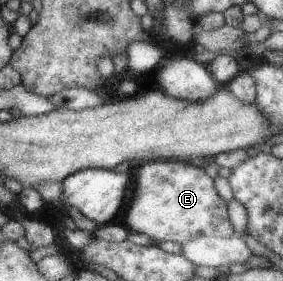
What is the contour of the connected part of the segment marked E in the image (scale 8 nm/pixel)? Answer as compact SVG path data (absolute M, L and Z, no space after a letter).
M151 160L137 166L134 173L135 189L131 193L123 219L123 225L130 232L145 233L151 243L174 241L179 244L189 241L199 234L218 238L230 238L234 235L231 223L227 218L226 201L219 197L213 188L213 180L207 176L203 168L181 160Z

